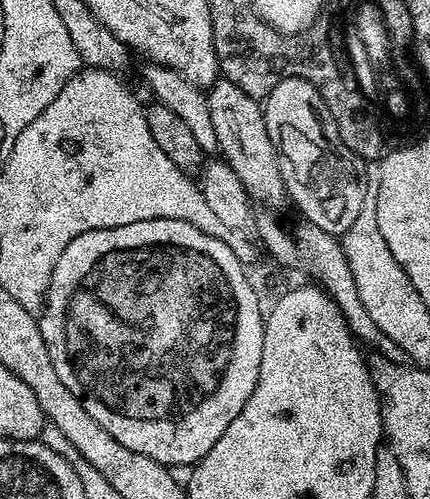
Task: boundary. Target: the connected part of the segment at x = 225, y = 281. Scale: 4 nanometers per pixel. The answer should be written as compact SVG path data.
M150 219L133 221L133 225L81 233L69 241L65 253L61 253L53 269L45 306L38 316L41 337L45 337L49 357L53 357L53 369L57 369L57 377L65 381L65 389L83 400L89 417L93 417L93 421L97 421L97 425L101 425L109 437L117 437L125 449L133 449L133 453L145 453L145 457L153 457L153 461L166 463L172 469L178 469L182 463L198 463L206 457L209 449L213 449L213 445L217 445L217 441L221 441L221 433L229 429L233 417L245 409L245 401L249 401L261 369L265 311L260 304L257 287L247 280L243 271L246 271L244 264L240 263L230 242L209 237L185 221Z

